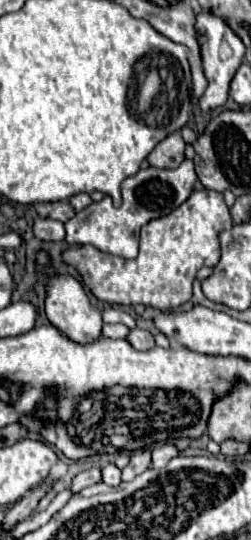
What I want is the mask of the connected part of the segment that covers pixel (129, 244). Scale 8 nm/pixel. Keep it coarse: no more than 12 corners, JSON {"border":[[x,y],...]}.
{"border":[[194,163],[140,169],[66,223],[68,245],[134,259],[144,223],[180,207]]}

